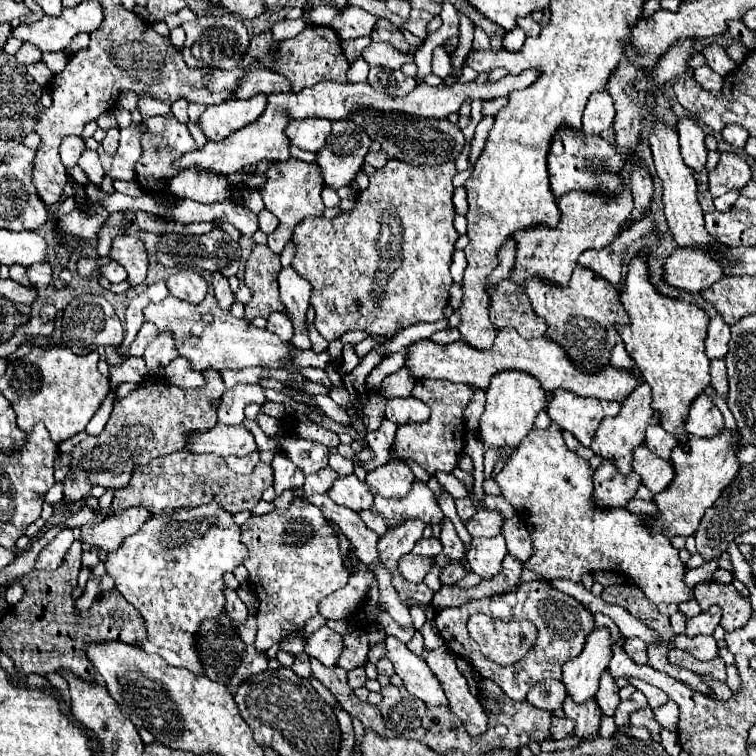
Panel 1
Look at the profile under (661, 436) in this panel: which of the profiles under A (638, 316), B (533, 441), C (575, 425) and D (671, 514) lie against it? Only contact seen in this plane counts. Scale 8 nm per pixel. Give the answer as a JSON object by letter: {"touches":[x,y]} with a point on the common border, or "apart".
{"A":{"touches":[671,432]},"B":"apart","C":"apart","D":{"touches":[671,450]}}

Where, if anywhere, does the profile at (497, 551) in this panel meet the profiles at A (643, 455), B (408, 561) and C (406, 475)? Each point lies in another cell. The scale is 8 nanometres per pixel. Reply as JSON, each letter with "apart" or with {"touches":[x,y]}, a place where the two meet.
{"A":"apart","B":"apart","C":"apart"}

